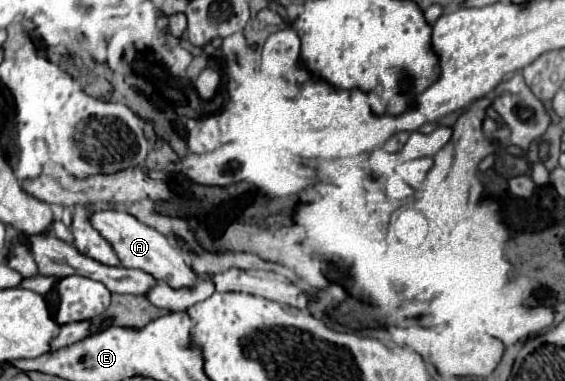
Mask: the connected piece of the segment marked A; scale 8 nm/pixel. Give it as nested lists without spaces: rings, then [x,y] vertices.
[[[120,210],[94,212],[92,214],[92,224],[112,244],[112,248],[118,254],[122,266],[126,266],[126,268],[142,268],[144,272],[154,272],[154,276],[158,276],[158,280],[168,282],[172,288],[180,288],[180,286],[190,288],[190,286],[194,286],[196,274],[190,268],[188,256],[178,248],[178,244],[174,240],[162,236],[154,228],[138,222],[128,212],[120,212]]]

